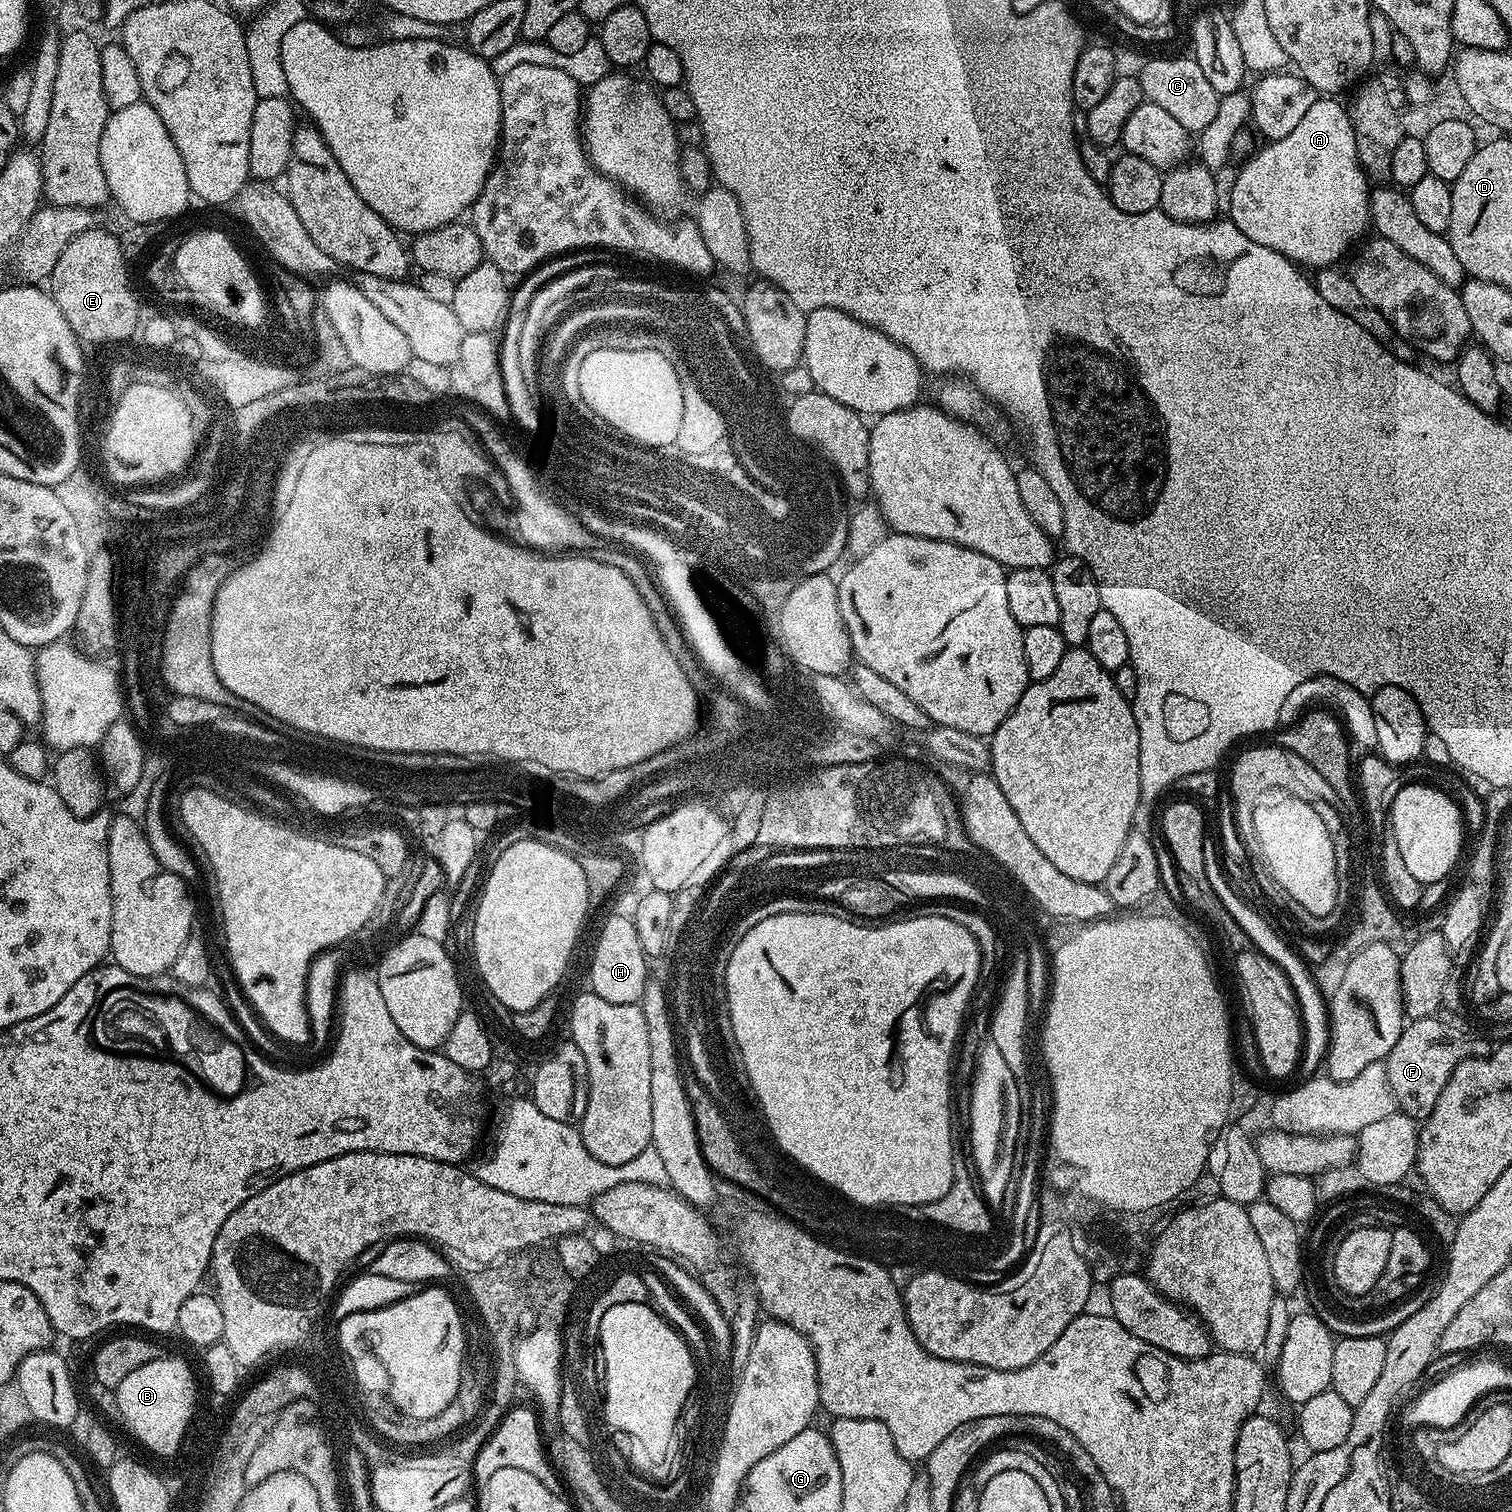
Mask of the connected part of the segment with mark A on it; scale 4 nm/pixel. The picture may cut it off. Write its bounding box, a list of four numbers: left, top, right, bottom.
[1226,98,1372,270]

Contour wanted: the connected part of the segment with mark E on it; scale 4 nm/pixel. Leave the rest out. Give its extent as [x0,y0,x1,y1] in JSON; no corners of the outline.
[48,226,140,343]

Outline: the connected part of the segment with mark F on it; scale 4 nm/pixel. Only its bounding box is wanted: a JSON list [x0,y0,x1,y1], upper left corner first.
[1386,1018,1489,1122]

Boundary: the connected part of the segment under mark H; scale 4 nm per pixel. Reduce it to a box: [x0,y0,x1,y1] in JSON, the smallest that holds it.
[591,914,650,1004]

